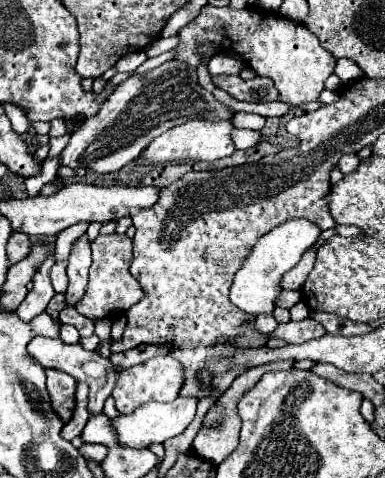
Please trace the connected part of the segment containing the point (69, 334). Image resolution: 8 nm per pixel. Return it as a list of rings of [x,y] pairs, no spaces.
[[[62,325],[60,327],[60,339],[64,343],[78,343],[80,341],[80,335],[78,335],[78,331],[76,331],[74,325]]]

